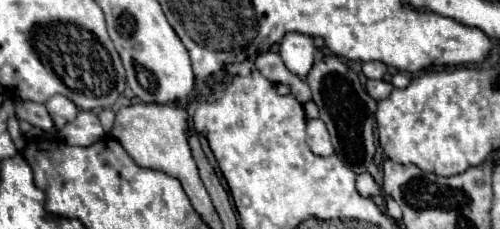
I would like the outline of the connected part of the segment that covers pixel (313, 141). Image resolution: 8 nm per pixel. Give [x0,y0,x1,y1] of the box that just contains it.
[306,118,334,156]

